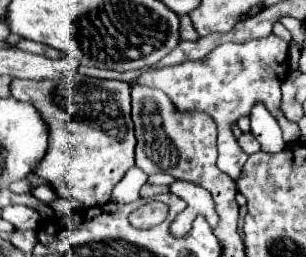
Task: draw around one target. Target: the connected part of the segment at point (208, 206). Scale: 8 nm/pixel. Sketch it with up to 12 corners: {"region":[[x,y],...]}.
{"region":[[178,180],[169,190],[188,203],[170,225],[174,235],[186,235],[198,214],[212,229],[219,217],[208,191]]}

